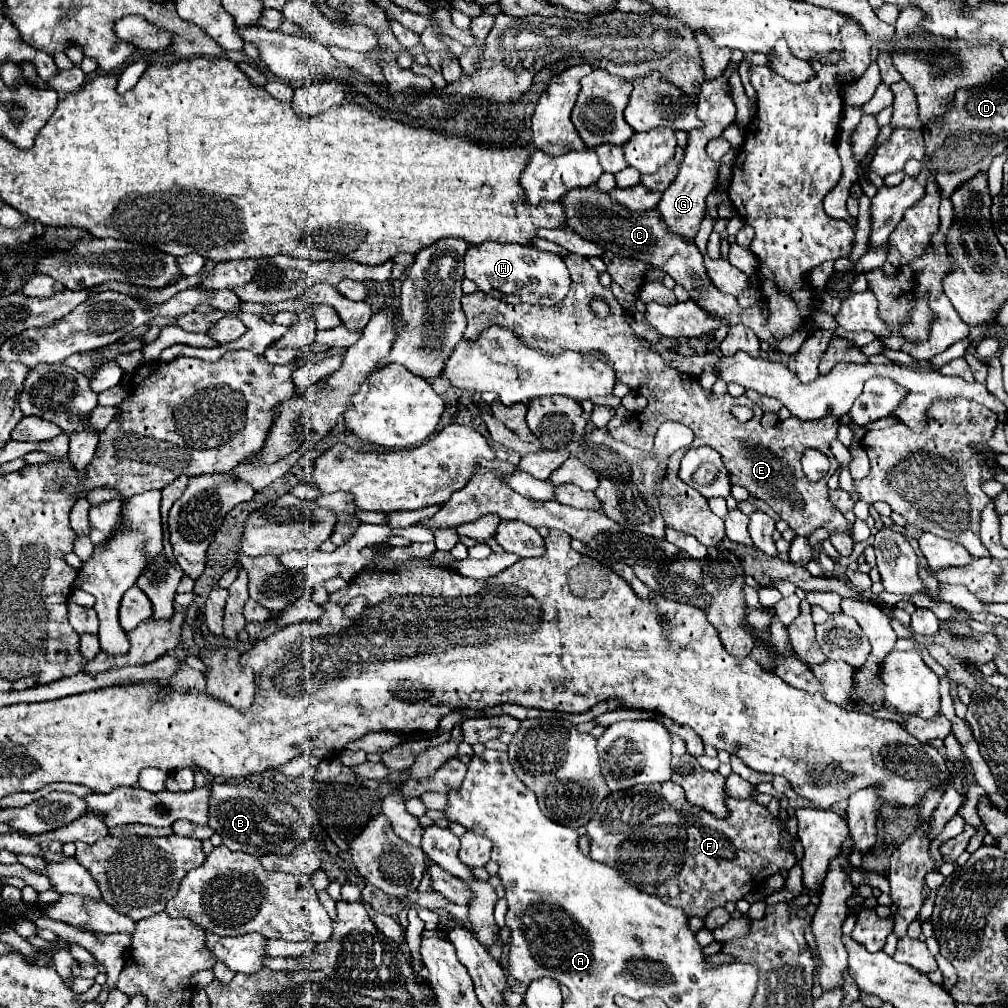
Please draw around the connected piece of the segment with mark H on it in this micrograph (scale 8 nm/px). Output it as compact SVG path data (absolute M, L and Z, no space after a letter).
M481 243L469 245L465 253L465 277L481 291L497 297L513 297L513 303L531 303L551 307L567 297L571 279L563 259L549 251L539 251L531 245L511 243Z

